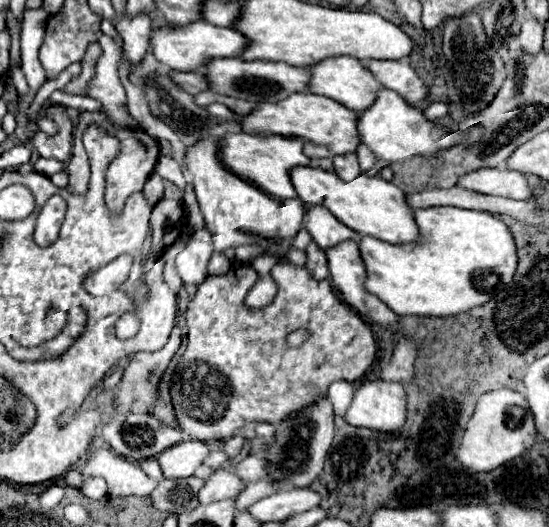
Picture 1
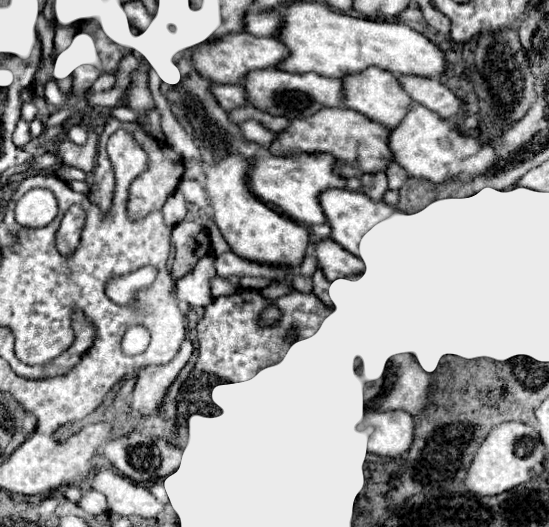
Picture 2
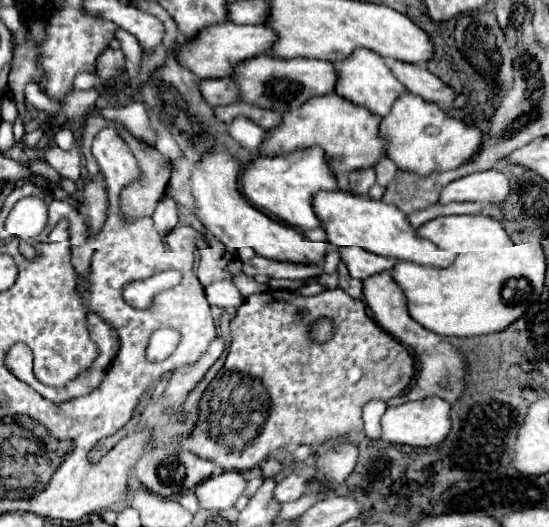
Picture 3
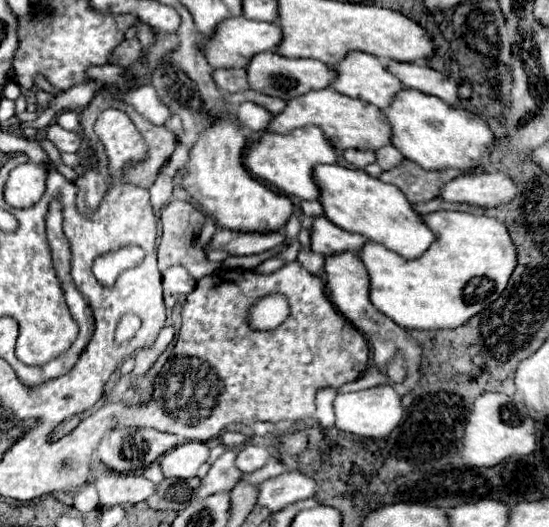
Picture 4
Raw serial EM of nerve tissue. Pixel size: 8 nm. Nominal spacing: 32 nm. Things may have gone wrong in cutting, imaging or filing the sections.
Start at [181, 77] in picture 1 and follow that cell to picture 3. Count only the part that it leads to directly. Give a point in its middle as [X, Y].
[216, 92]

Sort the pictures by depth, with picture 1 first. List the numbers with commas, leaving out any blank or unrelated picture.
1, 2, 3, 4

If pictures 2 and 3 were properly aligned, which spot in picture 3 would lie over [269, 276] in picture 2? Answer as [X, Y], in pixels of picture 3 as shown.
[295, 277]

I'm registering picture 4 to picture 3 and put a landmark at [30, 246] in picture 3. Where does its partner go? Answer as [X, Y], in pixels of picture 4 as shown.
[2, 213]

